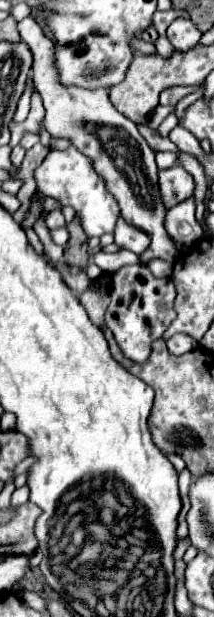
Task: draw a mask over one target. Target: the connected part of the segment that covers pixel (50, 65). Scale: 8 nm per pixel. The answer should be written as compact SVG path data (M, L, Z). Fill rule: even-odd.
M26 17L18 23L18 33L34 55L32 75L34 75L34 85L38 93L42 95L46 131L52 137L68 137L76 149L92 157L96 171L104 177L108 191L116 197L126 223L142 229L150 237L150 247L142 253L144 263L152 259L170 261L178 257L178 249L174 241L168 237L164 227L166 207L162 203L160 189L158 189L158 171L154 163L154 151L138 133L136 123L116 111L116 107L108 99L106 89L88 91L78 87L64 87L62 83L58 83L54 55L52 55L54 43L42 33L40 25L32 17Z

